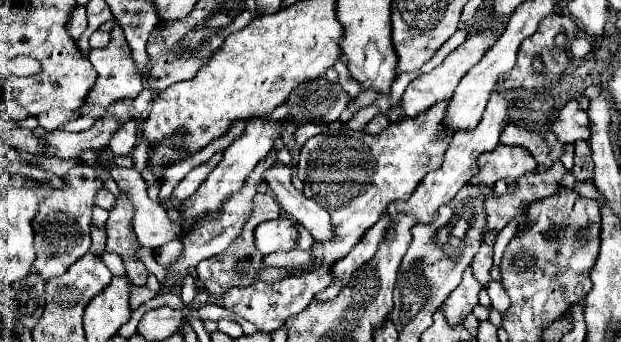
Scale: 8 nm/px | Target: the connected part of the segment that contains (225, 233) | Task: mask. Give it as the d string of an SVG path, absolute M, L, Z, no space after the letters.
M271 151L269 155L267 155L267 159L265 161L261 161L255 169L253 169L253 173L249 175L249 181L245 183L245 187L241 189L241 191L237 191L233 197L229 197L227 201L225 201L225 205L223 205L223 211L221 213L217 213L215 217L209 217L209 219L205 219L205 221L201 221L185 239L183 239L183 253L177 257L177 261L175 263L171 263L171 265L167 265L165 267L165 271L167 271L167 275L165 275L165 279L161 281L161 289L159 289L159 295L161 293L171 293L173 289L181 289L183 287L183 279L189 275L189 271L191 269L195 269L197 265L199 265L199 261L203 261L203 259L209 259L209 257L213 257L213 255L219 255L219 253L223 253L233 241L235 241L235 237L241 233L241 229L243 229L243 225L245 225L245 221L251 217L251 207L253 207L253 195L257 193L257 185L263 181L263 175L265 175L265 171L273 165L273 159L275 159L275 151Z

